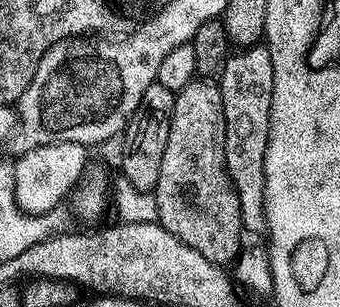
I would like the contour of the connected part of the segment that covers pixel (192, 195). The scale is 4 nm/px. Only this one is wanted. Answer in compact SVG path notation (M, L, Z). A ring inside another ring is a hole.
M194 80L186 88L175 91L174 116L170 120L170 140L166 140L166 153L162 155L162 168L158 175L154 195L157 202L157 219L182 244L190 244L206 256L206 260L217 264L232 264L242 249L240 234L245 233L240 215L238 192L226 168L226 120L222 112L222 92L212 80Z

